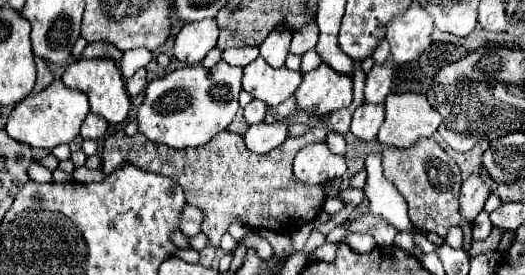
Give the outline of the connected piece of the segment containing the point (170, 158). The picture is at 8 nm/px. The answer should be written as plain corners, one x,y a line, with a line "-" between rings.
354,62
355,72
353,75
353,101
350,106
343,108
341,111
334,111
329,115
328,120
320,121
319,124
311,128
302,136
289,137
284,144
280,144
278,148
274,148
268,154
254,154
244,146
242,136
234,134
234,132
220,132
216,134
210,142
196,146
196,148
186,148
186,150
174,150
174,148
162,148
158,144
150,144
142,134
134,134
134,136
126,136
124,132
116,132
112,136
108,136
104,140
104,154
102,154
102,172
104,174
112,174
118,168
122,168
124,164
132,164
144,172
154,172
154,174
162,174
168,176
172,180
176,180
182,188
184,194
188,198
188,202
200,202
200,208
204,210
204,222
202,222
202,232
208,234
210,244
214,248
218,248
218,242
222,238
222,234
228,230
230,222
234,218
242,220
244,224
248,224
250,228
266,228
266,230
274,230
274,232
282,232
282,234
290,234
298,228
302,228
306,222
312,222
326,198
326,188
324,186
304,186
300,180
294,178
292,174
292,160
296,156
296,152
304,146
316,142
324,142
325,134
334,130
335,132
346,134
350,130
352,114
358,106
364,103
364,86
366,74
362,70
362,62

